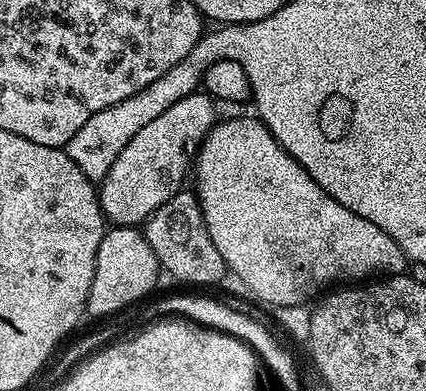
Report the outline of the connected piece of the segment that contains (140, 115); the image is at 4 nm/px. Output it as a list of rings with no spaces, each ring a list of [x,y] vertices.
[[[184,55],[184,59],[180,59],[176,67],[168,67],[168,71],[164,71],[164,75],[156,79],[156,83],[148,83],[148,87],[136,91],[136,95],[128,95],[128,99],[120,103],[104,107],[104,111],[96,111],[96,115],[92,115],[92,119],[88,119],[88,123],[84,123],[84,127],[80,127],[76,135],[72,135],[72,139],[64,147],[66,154],[72,159],[72,163],[76,163],[76,167],[80,167],[80,171],[84,171],[84,175],[88,175],[90,181],[100,183],[104,175],[108,175],[108,167],[116,163],[116,155],[124,151],[128,139],[132,139],[132,135],[136,135],[140,127],[152,123],[156,115],[164,115],[164,111],[168,111],[172,103],[180,103],[182,97],[190,94],[190,81],[194,81],[194,77],[190,77],[190,56]]]

